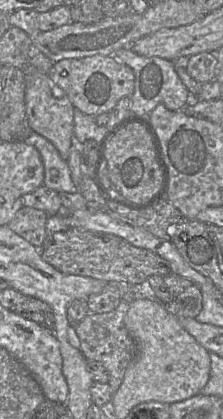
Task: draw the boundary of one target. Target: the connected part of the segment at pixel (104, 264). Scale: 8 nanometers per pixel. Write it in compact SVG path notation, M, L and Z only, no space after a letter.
M69 227L48 237L46 233L46 242L42 248L38 249L45 262L64 274L91 277L108 283L117 283L117 285L142 287L151 276L159 275L164 277L172 273L169 263L154 251L136 247L113 234L80 228Z

